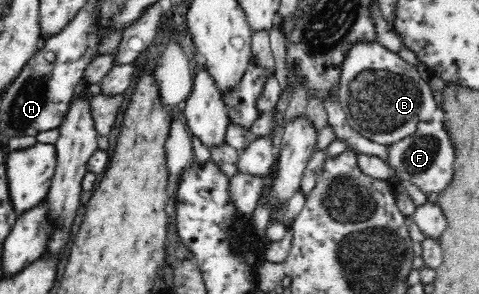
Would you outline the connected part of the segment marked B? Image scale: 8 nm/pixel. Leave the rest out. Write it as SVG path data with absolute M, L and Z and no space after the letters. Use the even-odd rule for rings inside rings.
M357 43L347 52L343 60L343 77L341 77L338 102L345 113L349 125L363 137L381 145L393 145L397 141L412 136L417 125L430 122L437 109L430 83L423 81L417 67L405 61L398 53L389 51L379 43Z

